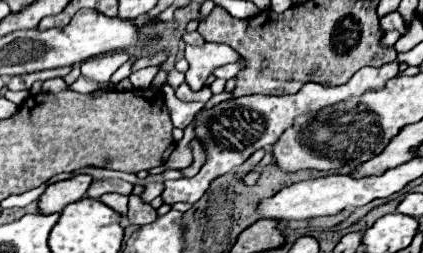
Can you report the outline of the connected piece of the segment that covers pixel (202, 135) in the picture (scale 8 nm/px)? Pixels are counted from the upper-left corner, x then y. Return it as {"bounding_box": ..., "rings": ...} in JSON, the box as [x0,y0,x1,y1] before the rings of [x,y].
{"bounding_box":[161,62,399,204],"rings":[[[391,62],[391,64],[383,64],[379,68],[361,68],[353,80],[349,80],[347,84],[341,86],[323,86],[323,84],[315,84],[315,82],[307,82],[297,94],[287,94],[287,96],[239,96],[239,98],[229,98],[221,104],[217,104],[217,112],[213,112],[215,108],[209,110],[199,110],[195,116],[195,138],[201,142],[203,150],[205,150],[205,164],[201,166],[199,174],[193,178],[179,178],[179,180],[167,180],[165,182],[165,190],[161,194],[165,204],[175,204],[175,202],[189,202],[195,204],[205,190],[209,188],[209,182],[237,166],[241,166],[255,150],[265,148],[275,144],[275,140],[279,140],[279,134],[283,134],[283,130],[291,128],[291,124],[295,122],[295,116],[307,114],[307,112],[321,112],[327,106],[335,106],[343,100],[361,96],[367,90],[375,90],[375,88],[383,88],[383,84],[387,84],[387,80],[395,78],[399,72],[399,64]]]}

